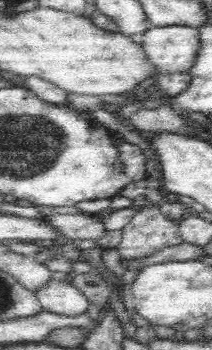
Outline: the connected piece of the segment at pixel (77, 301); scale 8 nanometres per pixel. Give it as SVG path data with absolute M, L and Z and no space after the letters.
M50 278L34 293L42 310L68 317L87 313L89 300L66 279Z

